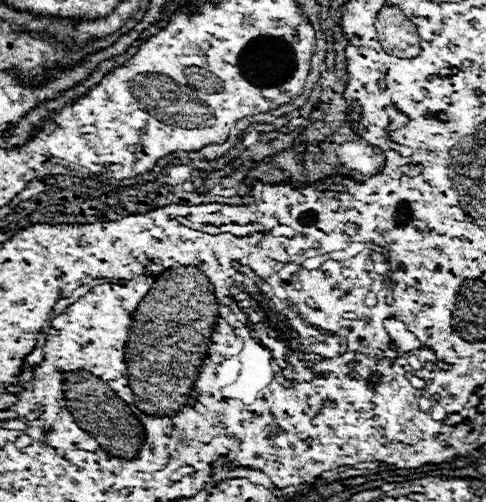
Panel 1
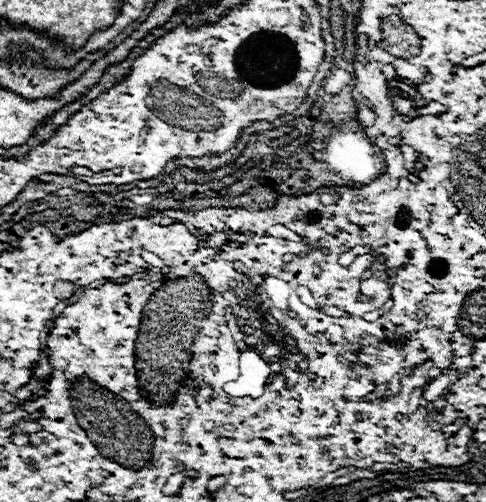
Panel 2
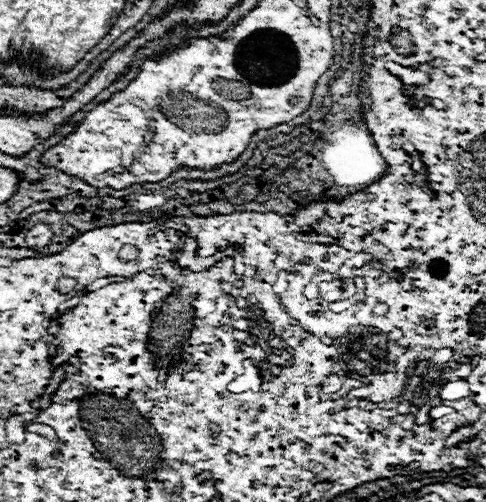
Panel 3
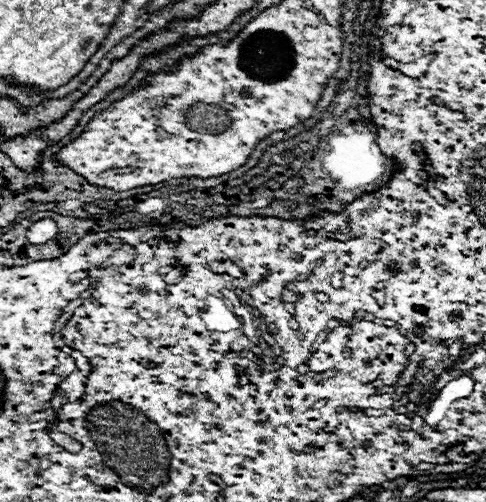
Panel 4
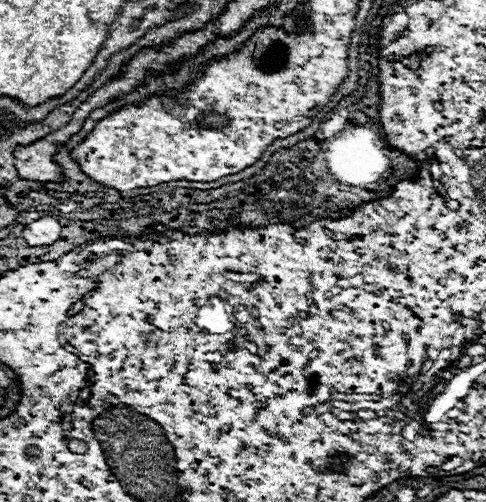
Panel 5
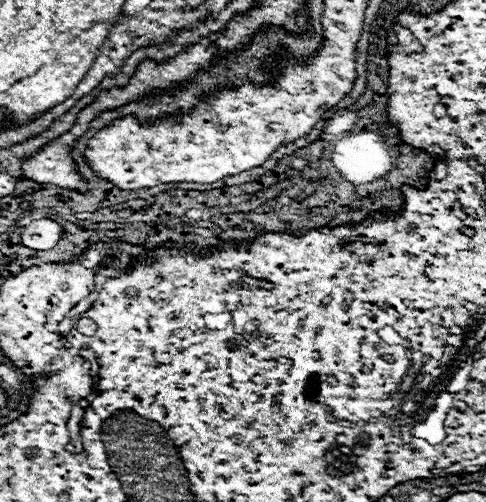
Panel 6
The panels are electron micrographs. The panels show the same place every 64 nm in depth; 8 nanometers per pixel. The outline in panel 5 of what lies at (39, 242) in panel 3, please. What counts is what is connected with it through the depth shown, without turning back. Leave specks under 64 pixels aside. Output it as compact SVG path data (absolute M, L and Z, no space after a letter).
M44 216L44 218L28 224L26 230L28 230L28 238L30 238L28 242L34 244L34 246L52 244L60 236L60 224L54 218L50 218L50 216Z

